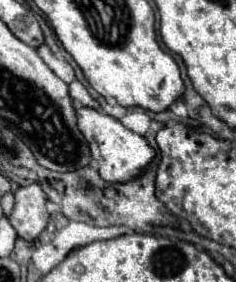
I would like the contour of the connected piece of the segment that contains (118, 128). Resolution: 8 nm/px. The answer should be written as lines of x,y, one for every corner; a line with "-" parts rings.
78,108
76,114
78,114
78,128
86,136
92,158
98,164
98,172
106,182
112,182
112,184
130,182
130,178
136,178
138,174
142,174
142,170
146,170
146,166
154,160
156,152
146,142
146,138
142,138
142,136
134,134
132,130
128,130
126,126
122,126
120,120
116,120
108,114
102,114
98,110
92,110
92,108

